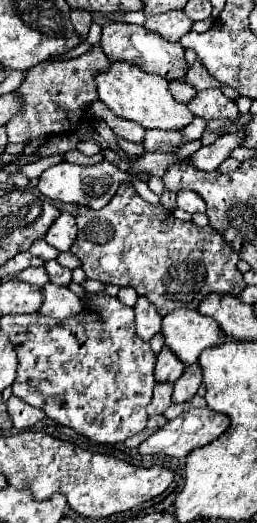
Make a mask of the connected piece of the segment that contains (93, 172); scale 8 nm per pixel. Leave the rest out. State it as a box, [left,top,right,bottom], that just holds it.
[38,161,128,209]

